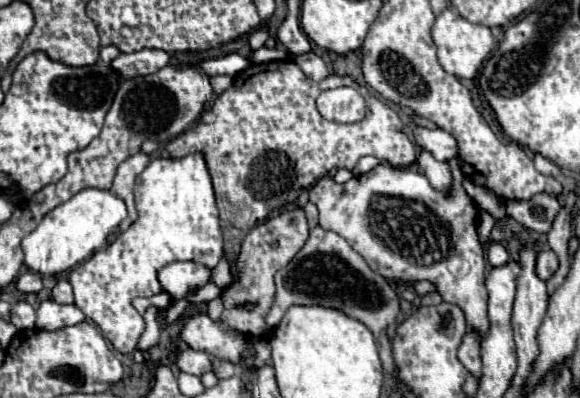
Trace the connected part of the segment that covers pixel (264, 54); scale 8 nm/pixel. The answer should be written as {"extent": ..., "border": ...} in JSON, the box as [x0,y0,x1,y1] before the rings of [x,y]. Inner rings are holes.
{"extent":[251,47,287,65],"border":[[[259,47],[253,53],[251,63],[261,65],[261,63],[271,63],[271,61],[283,61],[283,59],[287,59],[285,51],[281,51],[281,49],[269,49],[269,47]]]}

